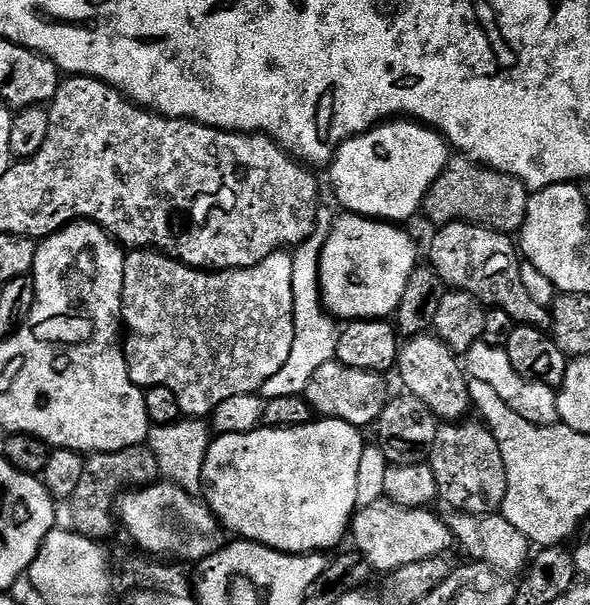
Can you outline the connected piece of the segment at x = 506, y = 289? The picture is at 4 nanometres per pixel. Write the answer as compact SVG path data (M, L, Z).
M453 221L451 225L441 226L435 233L438 234L434 237L434 254L431 255L429 264L438 272L445 285L451 290L463 289L466 293L471 293L477 301L481 301L487 307L508 311L508 315L512 315L515 324L549 330L550 309L537 304L528 295L521 275L523 262L519 246L515 242L513 245L510 242L513 240L507 234L497 233L485 225L471 225L469 221Z

